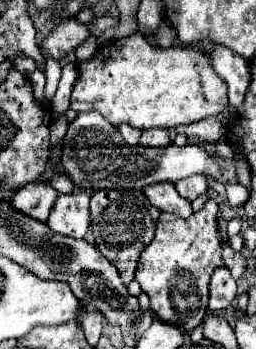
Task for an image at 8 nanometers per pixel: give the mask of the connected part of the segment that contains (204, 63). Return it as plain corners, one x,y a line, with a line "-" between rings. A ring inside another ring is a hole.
140,32
132,34
130,38
122,38
118,42
110,42
106,44
104,48
100,48
96,52
96,56
84,64
80,64
80,78
72,90
72,100
70,100
70,108
76,110
76,112
88,112
88,110
98,110
110,124
118,126
120,122
128,122
130,126
136,126
140,130
146,130
146,128
176,128
180,124
192,124
192,122
198,122
198,120
204,120
208,116
214,116
214,114
220,114
226,106
228,106
228,88
226,88
226,82
214,72
212,68
212,58
210,54
198,50
198,48
192,48
192,46
170,46
170,48
160,48
160,46
152,46

